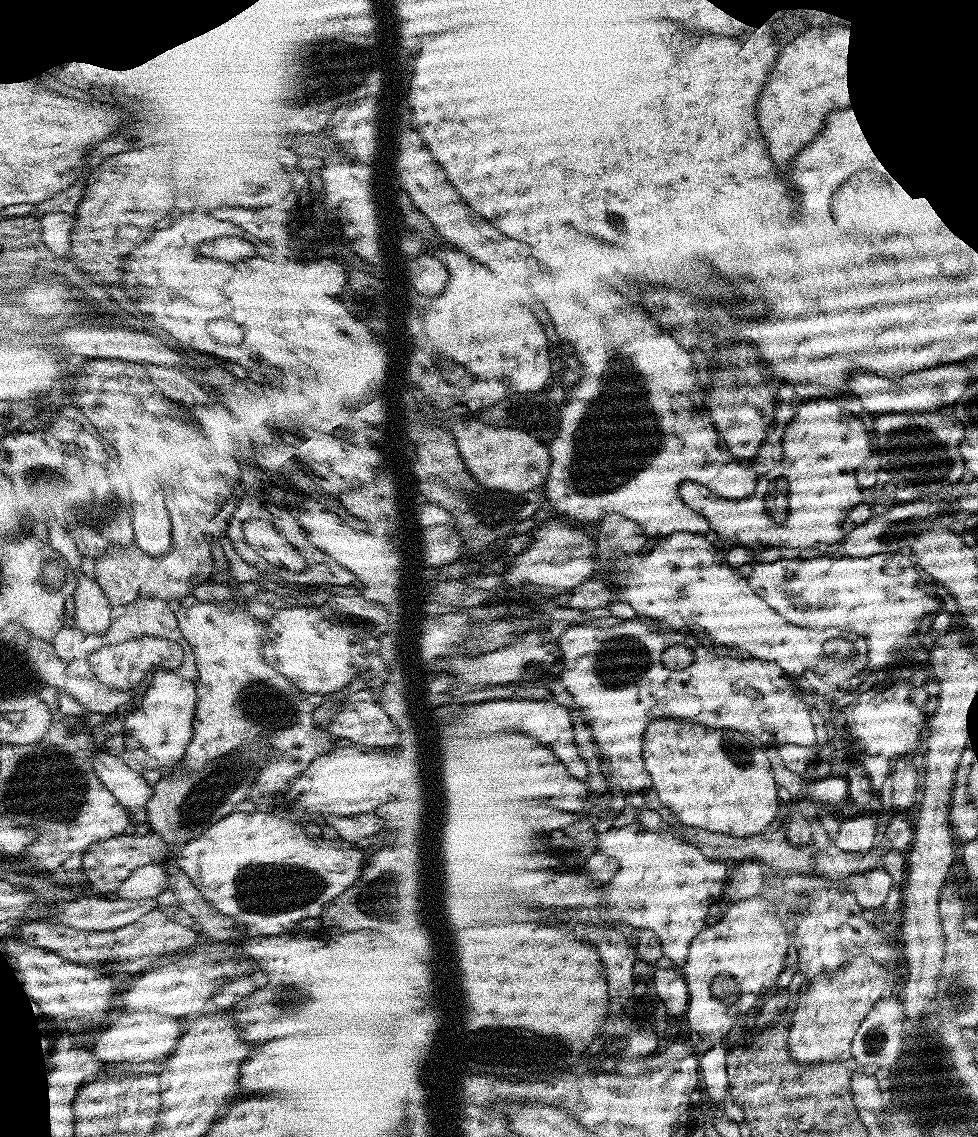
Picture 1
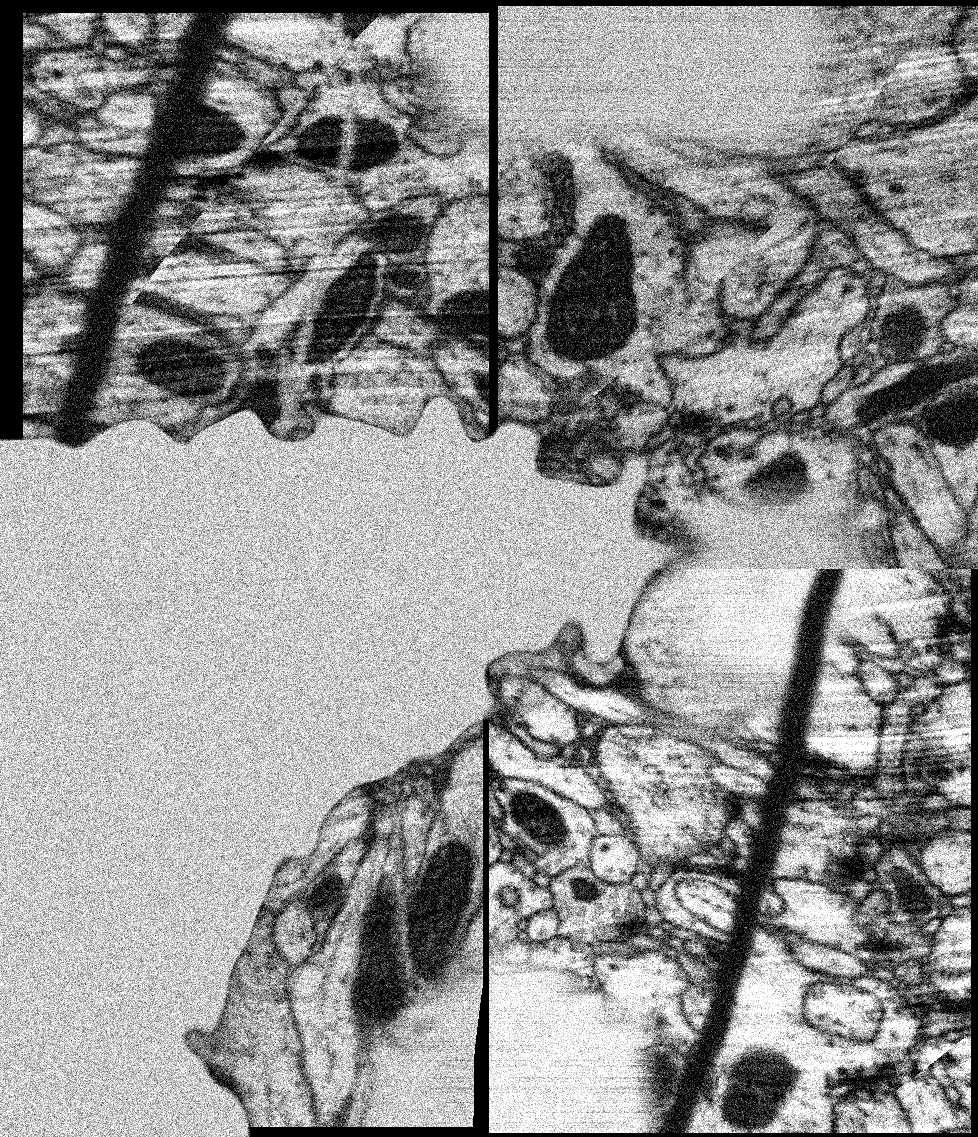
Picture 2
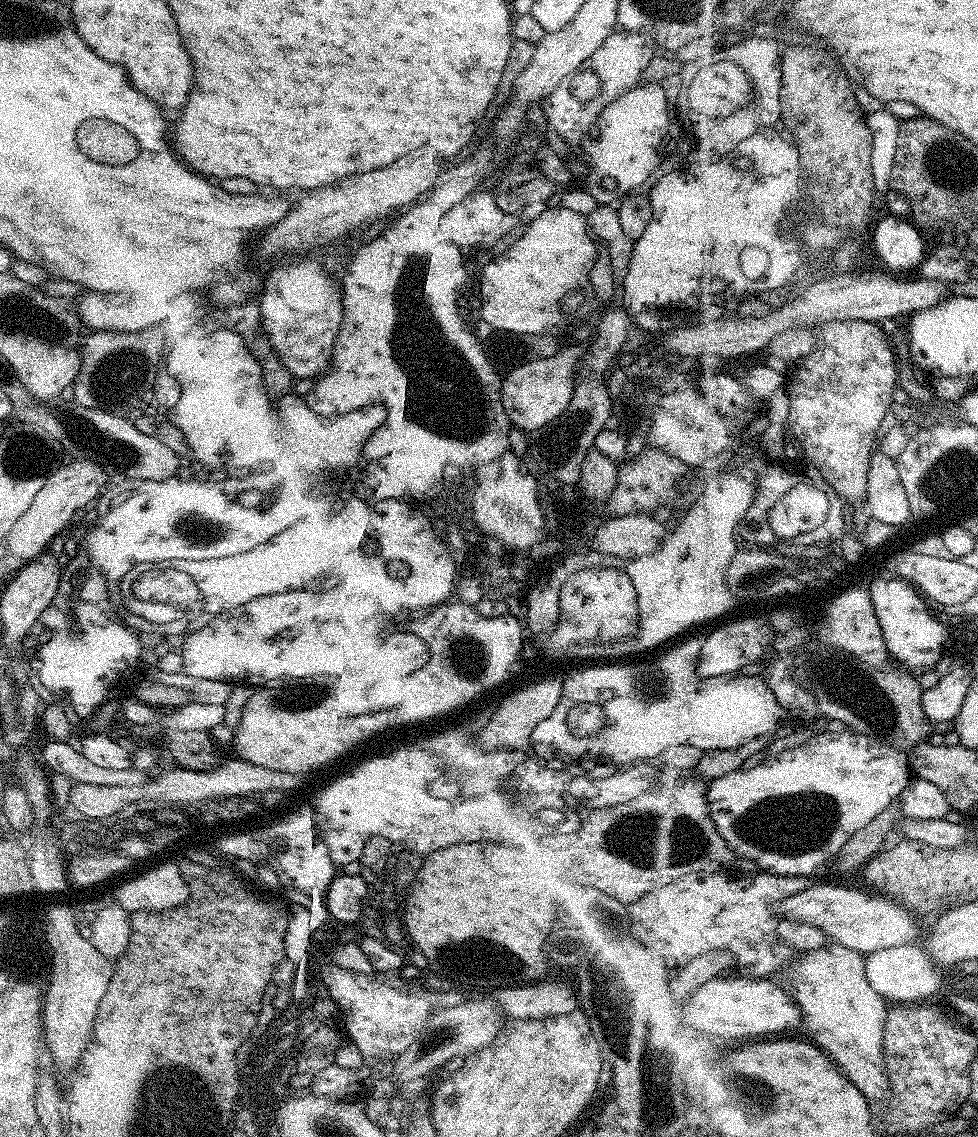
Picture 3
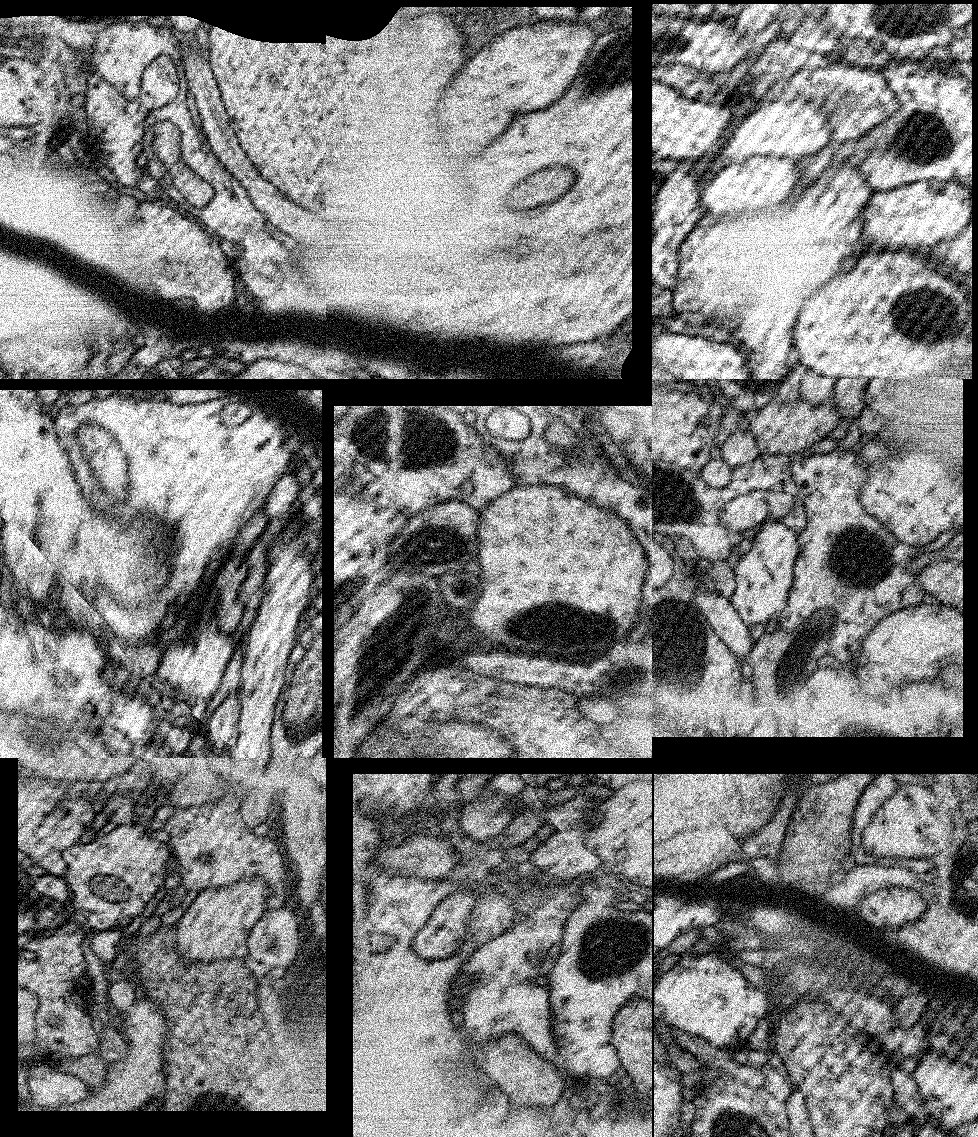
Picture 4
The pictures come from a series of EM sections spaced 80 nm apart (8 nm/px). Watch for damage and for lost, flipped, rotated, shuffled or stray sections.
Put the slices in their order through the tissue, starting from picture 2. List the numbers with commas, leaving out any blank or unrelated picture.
2, 3, 1, 4

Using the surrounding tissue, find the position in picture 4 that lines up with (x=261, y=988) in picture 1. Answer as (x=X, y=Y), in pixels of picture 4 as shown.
(x=898, y=121)

